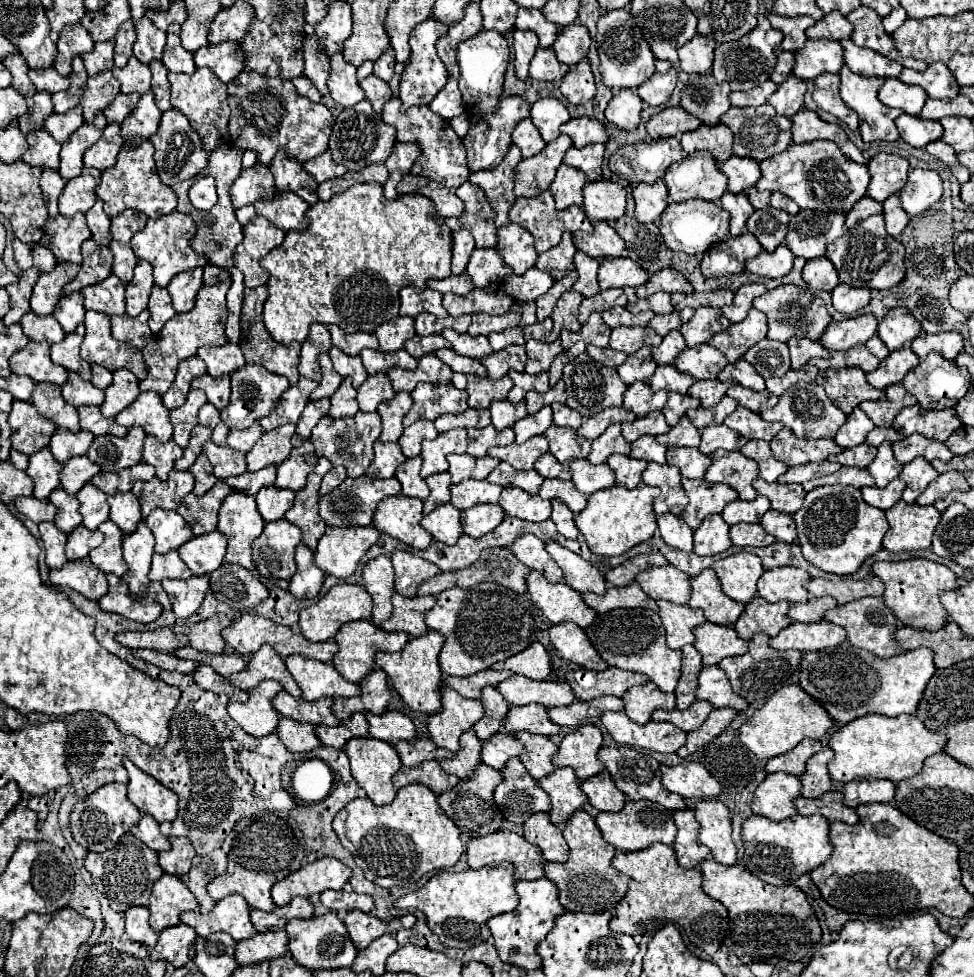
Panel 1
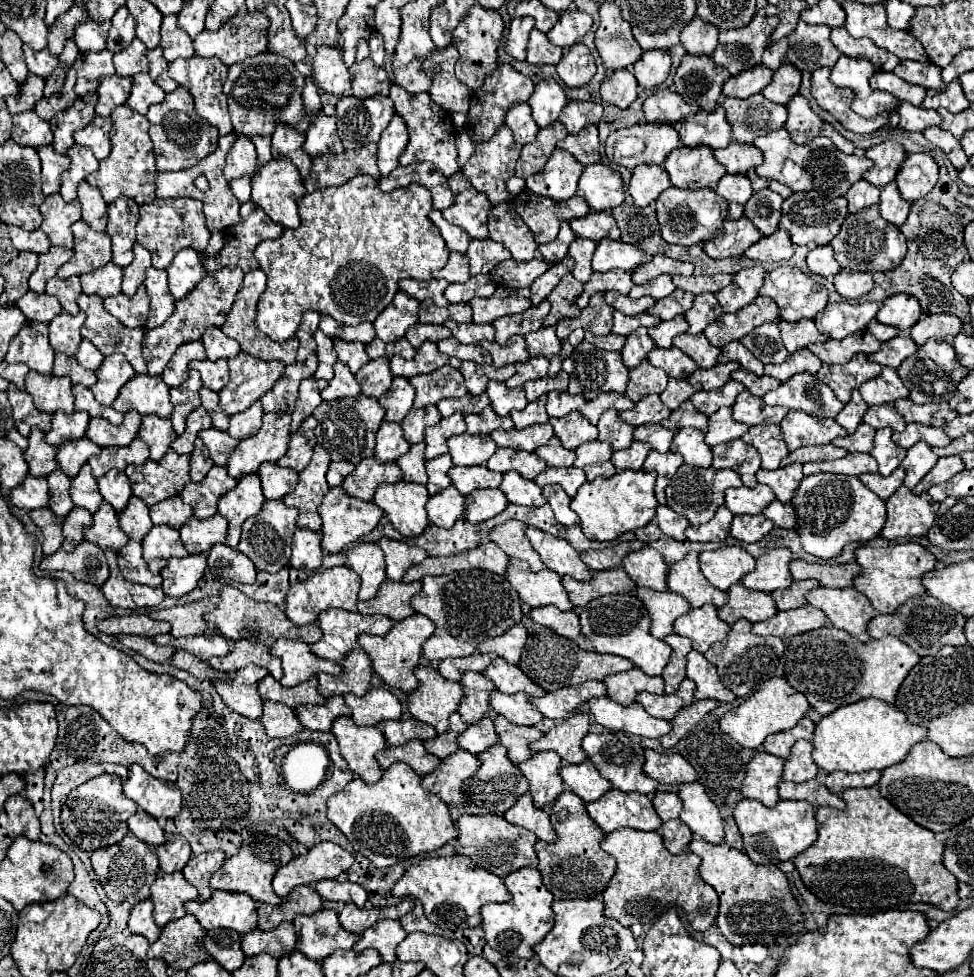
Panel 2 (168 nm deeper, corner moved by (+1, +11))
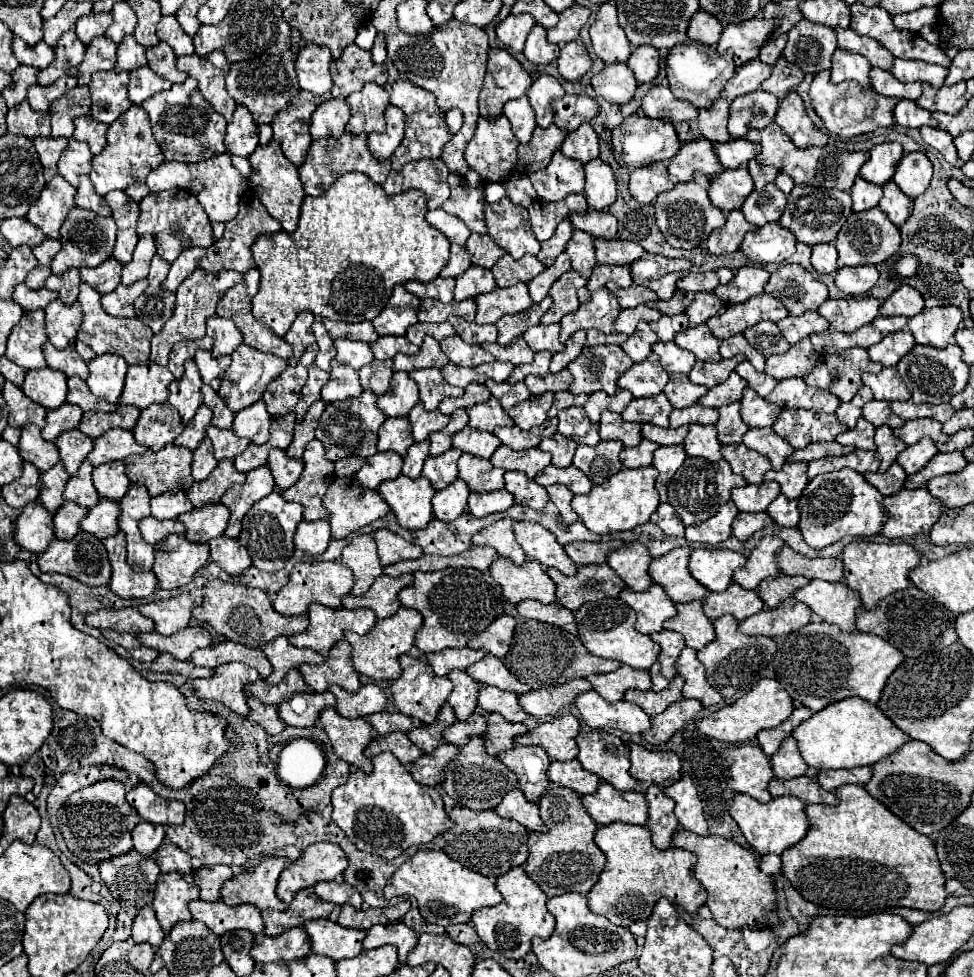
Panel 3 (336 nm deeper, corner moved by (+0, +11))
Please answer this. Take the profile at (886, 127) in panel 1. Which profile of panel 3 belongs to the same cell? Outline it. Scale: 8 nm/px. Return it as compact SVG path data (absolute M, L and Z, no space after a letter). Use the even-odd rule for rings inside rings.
M836 50L832 56L832 82L834 84L844 82L844 80L856 80L862 88L868 88L870 70L872 70L872 66L860 54Z

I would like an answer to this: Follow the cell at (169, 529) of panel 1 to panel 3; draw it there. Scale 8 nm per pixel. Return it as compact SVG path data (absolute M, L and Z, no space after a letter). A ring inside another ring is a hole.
M166 492L164 496L152 498L152 516L158 520L176 520L180 514L190 510L192 504L184 492Z

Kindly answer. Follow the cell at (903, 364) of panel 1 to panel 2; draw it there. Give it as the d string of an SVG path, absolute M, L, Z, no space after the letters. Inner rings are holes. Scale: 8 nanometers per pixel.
M897 336L893 340L887 340L881 344L879 352L875 354L869 354L867 358L871 362L877 362L881 366L889 366L889 368L899 368L901 362L915 354L917 352L917 344L911 340L911 338L905 338L905 336Z

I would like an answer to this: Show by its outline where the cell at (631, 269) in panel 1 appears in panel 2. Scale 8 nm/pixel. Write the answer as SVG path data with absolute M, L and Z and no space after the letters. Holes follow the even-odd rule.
M603 238L597 244L595 256L593 256L593 270L597 270L597 272L607 272L611 268L633 270L641 262L645 262L645 256L633 244L625 244L625 242L619 242L619 240Z

